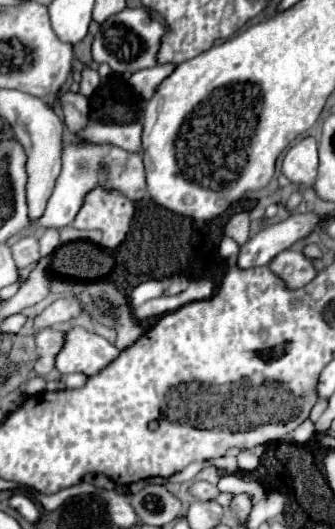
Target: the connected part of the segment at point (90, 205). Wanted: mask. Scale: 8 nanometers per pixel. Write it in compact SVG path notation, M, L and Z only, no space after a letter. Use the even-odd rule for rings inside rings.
M101 187L85 197L85 205L73 221L75 229L99 229L103 233L101 247L117 247L131 229L133 201L121 193L107 193Z

